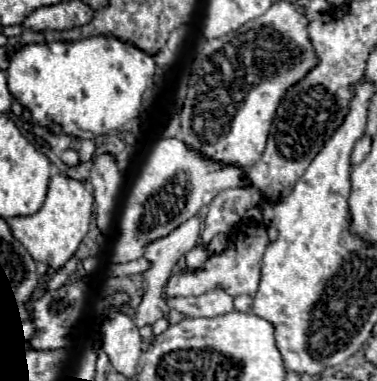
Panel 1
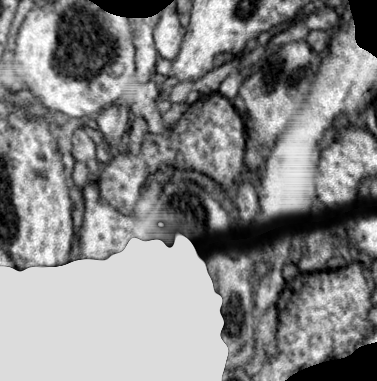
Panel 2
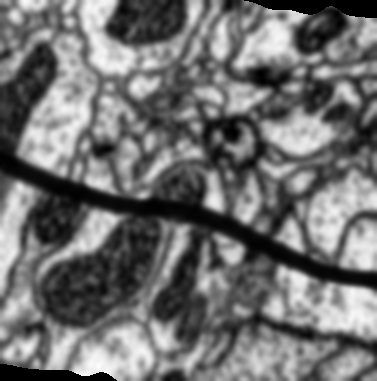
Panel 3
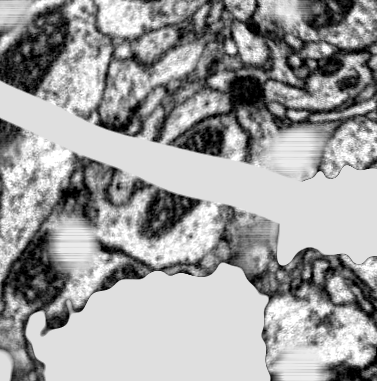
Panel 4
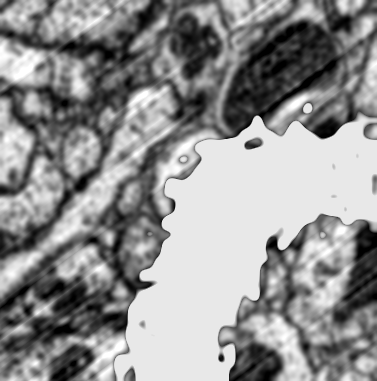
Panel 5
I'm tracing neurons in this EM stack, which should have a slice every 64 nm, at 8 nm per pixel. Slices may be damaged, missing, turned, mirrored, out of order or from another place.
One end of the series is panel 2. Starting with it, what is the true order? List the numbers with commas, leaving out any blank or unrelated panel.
2, 5, 3, 4, 1

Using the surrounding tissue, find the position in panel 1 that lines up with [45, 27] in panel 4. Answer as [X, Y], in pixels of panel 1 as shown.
[334, 329]

